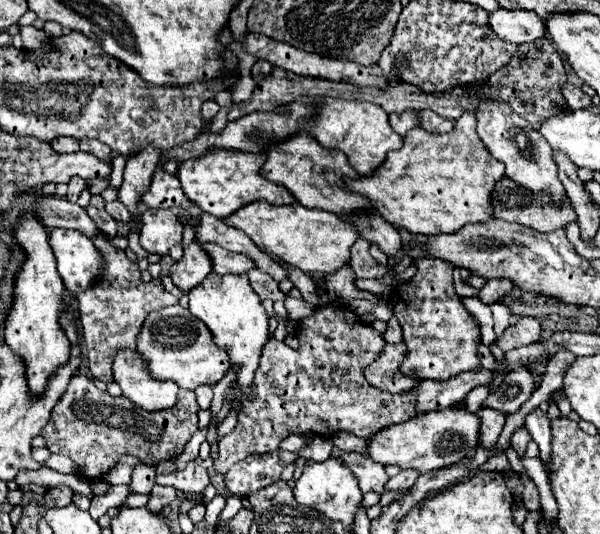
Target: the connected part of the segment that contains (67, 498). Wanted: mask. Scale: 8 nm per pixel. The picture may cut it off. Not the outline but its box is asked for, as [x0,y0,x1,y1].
[44,486,72,508]

